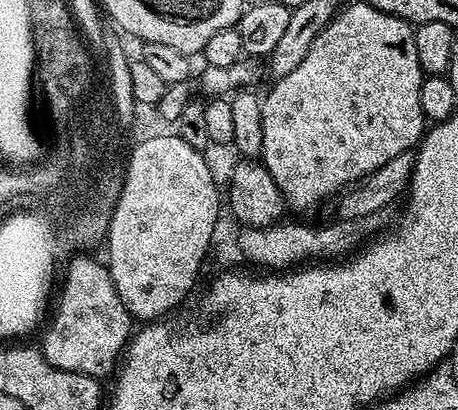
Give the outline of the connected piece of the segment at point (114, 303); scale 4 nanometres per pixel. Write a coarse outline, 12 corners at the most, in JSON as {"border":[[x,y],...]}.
{"border":[[73,255],[42,351],[55,368],[117,371],[133,335],[107,267]]}

